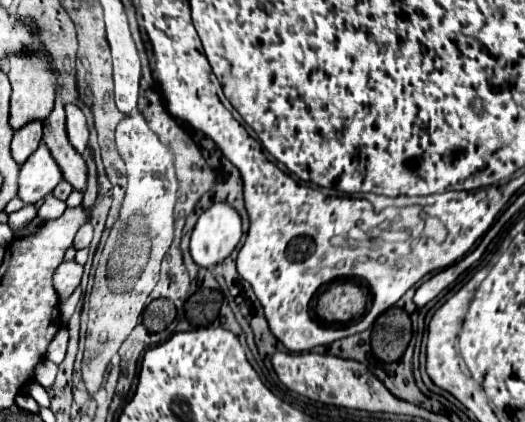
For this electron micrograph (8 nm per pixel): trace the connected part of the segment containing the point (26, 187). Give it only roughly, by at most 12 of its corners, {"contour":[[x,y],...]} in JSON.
{"contour":[[48,147],[20,167],[18,197],[36,203],[48,195],[62,173]]}

